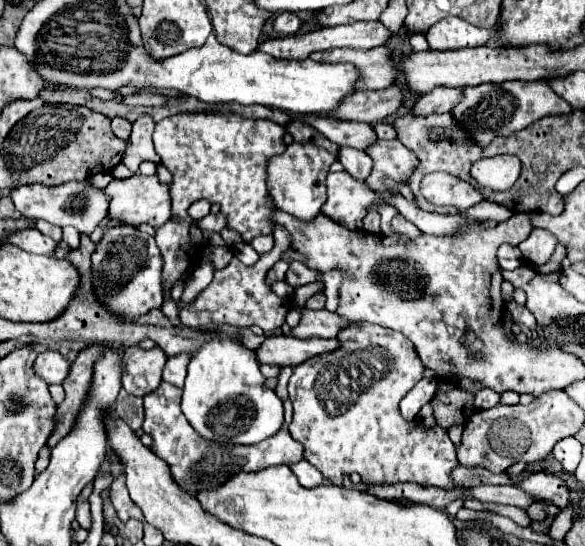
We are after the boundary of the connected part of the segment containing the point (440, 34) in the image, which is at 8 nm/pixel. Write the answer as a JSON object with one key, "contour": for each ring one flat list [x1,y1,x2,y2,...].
{"contour":[[446,18,440,24,430,26,426,40,432,50,460,50,484,46,492,38,490,30,466,24,462,18]]}

